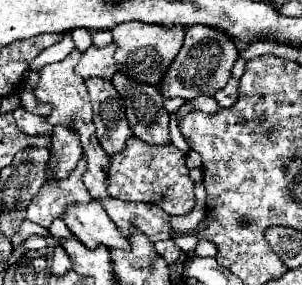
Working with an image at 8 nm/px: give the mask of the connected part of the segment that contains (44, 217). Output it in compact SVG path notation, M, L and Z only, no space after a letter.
M84 158L78 162L76 170L62 182L46 182L38 194L34 194L26 218L48 228L54 218L62 218L64 206L70 202L90 202L90 194L82 184Z

